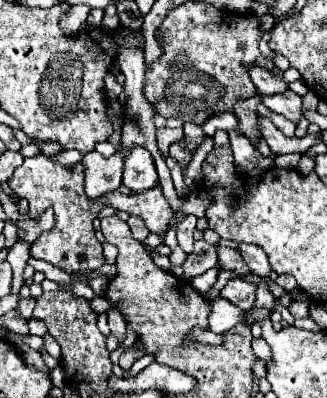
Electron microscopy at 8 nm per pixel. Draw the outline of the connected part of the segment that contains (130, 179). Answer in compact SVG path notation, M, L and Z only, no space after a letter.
M132 148L130 156L124 160L122 184L132 192L142 192L158 184L154 160L146 148Z

